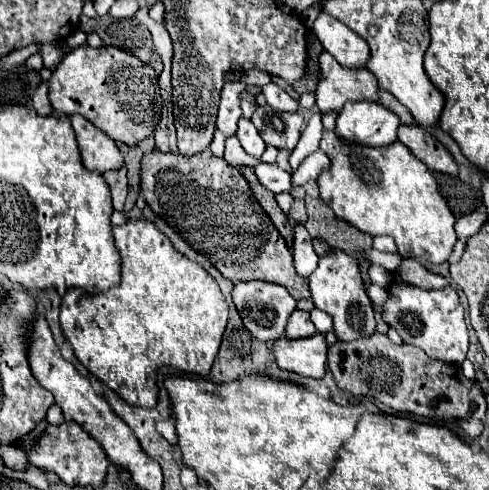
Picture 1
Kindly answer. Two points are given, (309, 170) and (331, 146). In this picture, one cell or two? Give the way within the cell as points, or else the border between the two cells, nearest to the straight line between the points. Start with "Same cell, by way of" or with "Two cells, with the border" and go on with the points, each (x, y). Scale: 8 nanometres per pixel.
Two cells, with the border (317, 181), (317, 178), (325, 170), (329, 170), (329, 166), (331, 166), (330, 157), (322, 151)

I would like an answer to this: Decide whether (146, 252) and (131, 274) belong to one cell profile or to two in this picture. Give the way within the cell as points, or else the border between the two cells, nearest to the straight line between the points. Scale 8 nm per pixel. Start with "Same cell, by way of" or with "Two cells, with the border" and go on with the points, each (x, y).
Same cell, by way of (132, 259)

